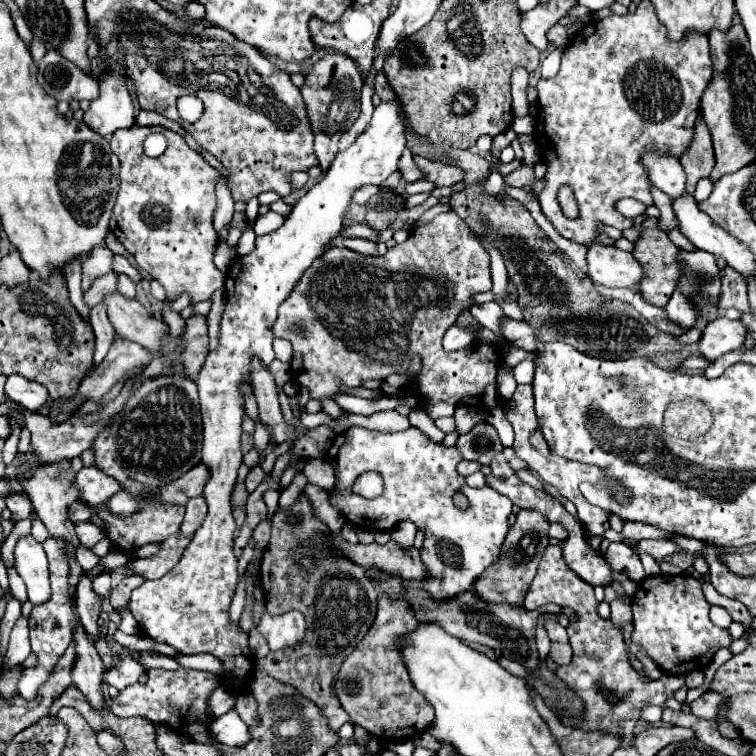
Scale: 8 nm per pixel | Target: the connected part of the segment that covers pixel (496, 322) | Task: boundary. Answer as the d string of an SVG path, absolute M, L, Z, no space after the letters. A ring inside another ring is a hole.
M486 302L486 304L472 304L470 314L486 328L490 328L494 334L500 336L500 318L502 318L502 308L496 302Z

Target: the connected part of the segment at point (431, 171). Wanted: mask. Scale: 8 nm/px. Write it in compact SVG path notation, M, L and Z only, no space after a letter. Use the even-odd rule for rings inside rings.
M414 156L414 162L416 166L422 170L424 174L424 180L428 182L434 182L438 188L440 186L454 186L462 180L464 172L458 170L456 166L446 166L442 162L430 162L426 158L420 158L420 156Z

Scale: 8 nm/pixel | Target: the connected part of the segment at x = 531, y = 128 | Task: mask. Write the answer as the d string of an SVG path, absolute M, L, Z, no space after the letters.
M527 115L524 117L515 117L511 128L518 134L518 135L532 135L535 133L535 121L534 119Z

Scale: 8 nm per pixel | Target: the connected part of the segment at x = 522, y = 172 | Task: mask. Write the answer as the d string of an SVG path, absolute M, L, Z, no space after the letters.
M522 164L522 166L520 166L516 172L508 174L504 182L508 182L510 186L530 185L533 187L536 194L538 194L546 184L544 178L537 180L534 175L534 170L532 170L530 166L524 166L524 164Z

